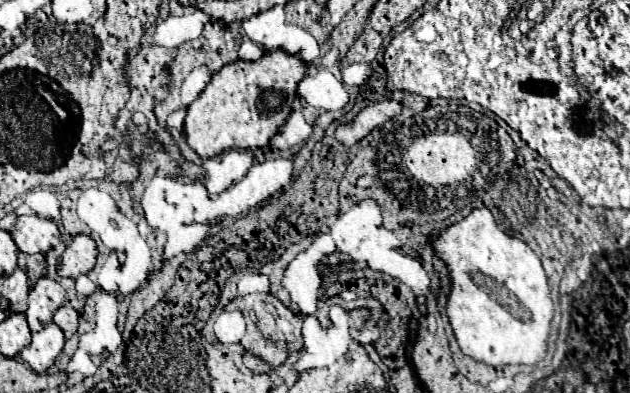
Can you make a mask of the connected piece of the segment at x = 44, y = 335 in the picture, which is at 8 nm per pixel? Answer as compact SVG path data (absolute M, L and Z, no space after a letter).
M49 323L39 333L33 333L33 341L19 355L35 373L43 373L53 365L55 357L63 349L63 343L63 331L55 323Z

